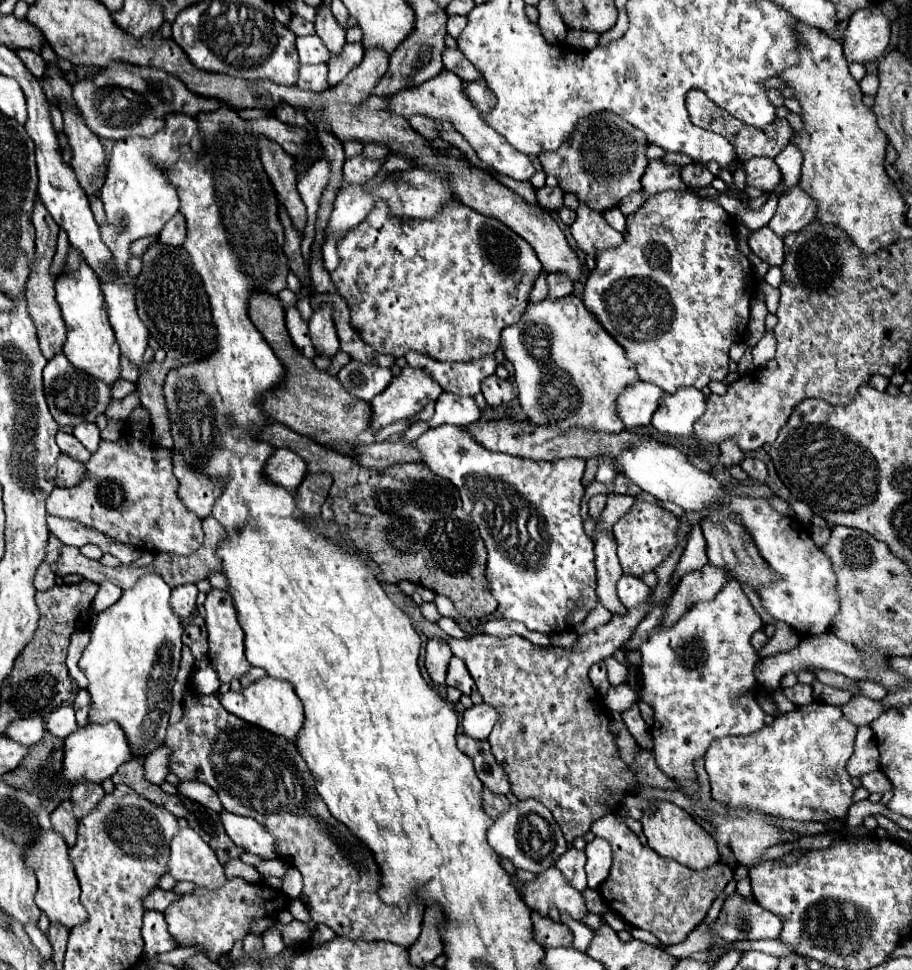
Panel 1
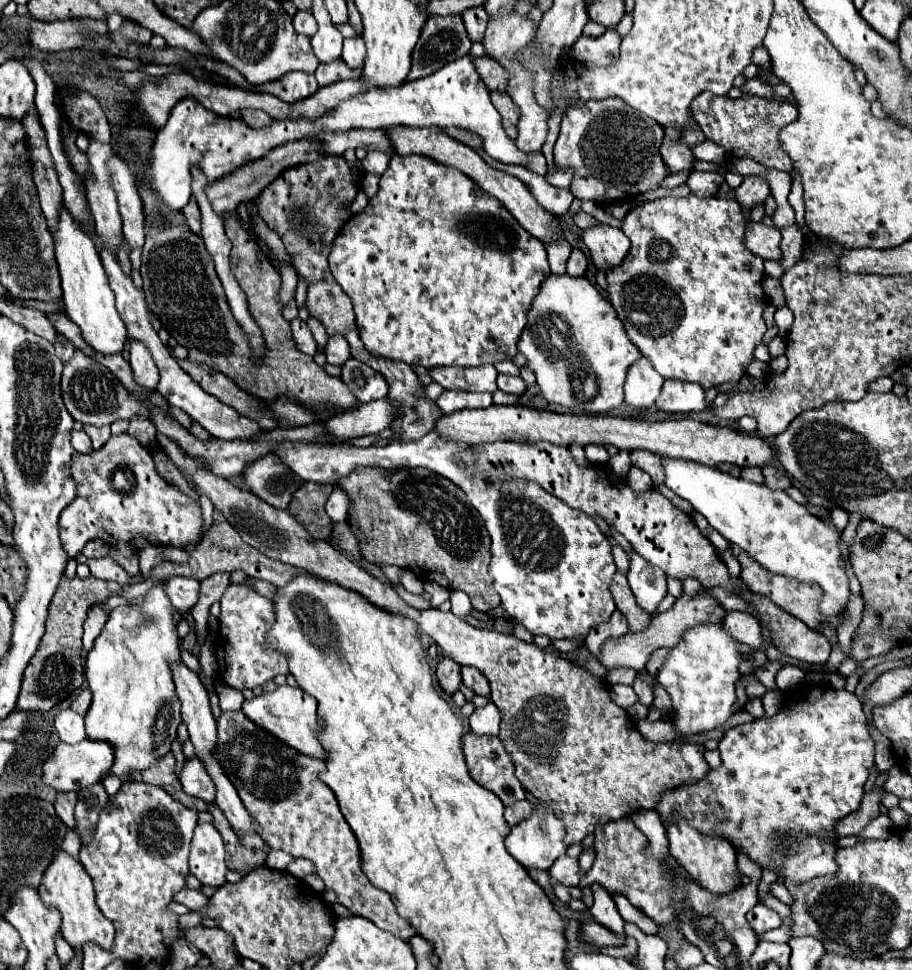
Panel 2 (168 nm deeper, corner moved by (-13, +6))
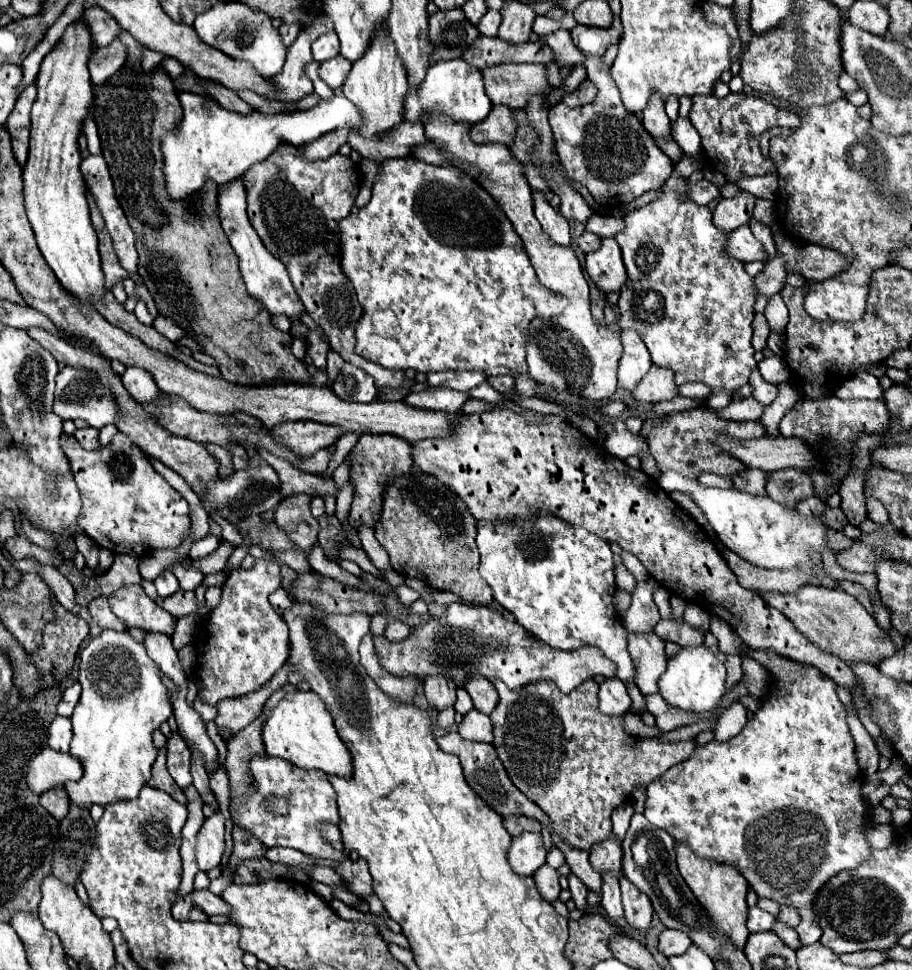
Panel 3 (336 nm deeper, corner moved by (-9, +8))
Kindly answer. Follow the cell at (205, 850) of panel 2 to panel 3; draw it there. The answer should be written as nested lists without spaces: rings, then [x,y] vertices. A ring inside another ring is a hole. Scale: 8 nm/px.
[[[215,812],[197,834],[197,864],[201,872],[217,868],[225,852],[225,816]]]

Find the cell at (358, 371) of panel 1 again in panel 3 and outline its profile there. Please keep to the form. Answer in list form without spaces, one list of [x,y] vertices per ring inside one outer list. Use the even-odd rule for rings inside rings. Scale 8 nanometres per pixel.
[[[345,364],[333,384],[333,392],[347,402],[373,402],[377,398],[375,382],[361,368]]]

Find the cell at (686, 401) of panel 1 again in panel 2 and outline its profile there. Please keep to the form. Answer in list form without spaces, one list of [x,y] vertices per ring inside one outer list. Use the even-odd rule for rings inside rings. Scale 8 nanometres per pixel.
[[[665,380],[663,390],[655,404],[659,410],[667,414],[701,412],[707,408],[705,390],[699,384],[681,382],[681,380]]]

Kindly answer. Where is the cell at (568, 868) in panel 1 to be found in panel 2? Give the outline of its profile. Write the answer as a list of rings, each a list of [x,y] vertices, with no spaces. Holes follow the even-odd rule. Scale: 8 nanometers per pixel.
[[[567,854],[557,858],[557,862],[549,868],[549,874],[565,886],[579,886],[581,878],[583,878],[583,872],[579,868],[577,858],[567,856]]]

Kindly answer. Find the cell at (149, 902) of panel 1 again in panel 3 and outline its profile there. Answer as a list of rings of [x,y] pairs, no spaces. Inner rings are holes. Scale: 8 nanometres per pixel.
[[[195,890],[193,900],[207,916],[229,914],[229,906],[225,904],[225,900],[221,900],[221,896],[215,896],[211,890]]]

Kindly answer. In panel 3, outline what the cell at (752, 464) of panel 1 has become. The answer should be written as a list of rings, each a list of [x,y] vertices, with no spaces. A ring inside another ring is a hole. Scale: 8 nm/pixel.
[[[789,468],[789,470],[777,470],[769,474],[767,494],[771,500],[777,500],[779,504],[785,504],[785,508],[795,510],[797,502],[815,496],[815,488],[807,472]]]

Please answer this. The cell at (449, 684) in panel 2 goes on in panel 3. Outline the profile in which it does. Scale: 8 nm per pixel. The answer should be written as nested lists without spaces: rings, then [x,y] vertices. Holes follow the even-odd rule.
[[[441,676],[425,678],[423,690],[425,690],[425,698],[427,698],[429,706],[435,708],[435,710],[445,710],[445,708],[453,706],[455,700],[457,700],[457,696],[455,696],[455,690],[457,690],[455,684],[447,682]]]

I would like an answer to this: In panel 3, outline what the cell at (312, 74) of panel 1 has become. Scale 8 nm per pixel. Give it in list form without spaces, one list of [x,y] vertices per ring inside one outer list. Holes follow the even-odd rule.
[[[335,56],[335,58],[325,60],[325,62],[321,64],[321,68],[319,68],[319,76],[327,82],[329,88],[337,90],[337,88],[343,86],[343,80],[347,78],[349,70],[351,70],[351,62],[345,60],[343,56]]]

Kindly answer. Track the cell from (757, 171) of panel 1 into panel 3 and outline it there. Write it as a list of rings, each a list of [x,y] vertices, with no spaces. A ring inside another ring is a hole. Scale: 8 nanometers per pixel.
[[[743,192],[735,198],[723,198],[713,212],[713,224],[725,232],[733,232],[751,220],[753,206],[755,196],[749,192]]]

